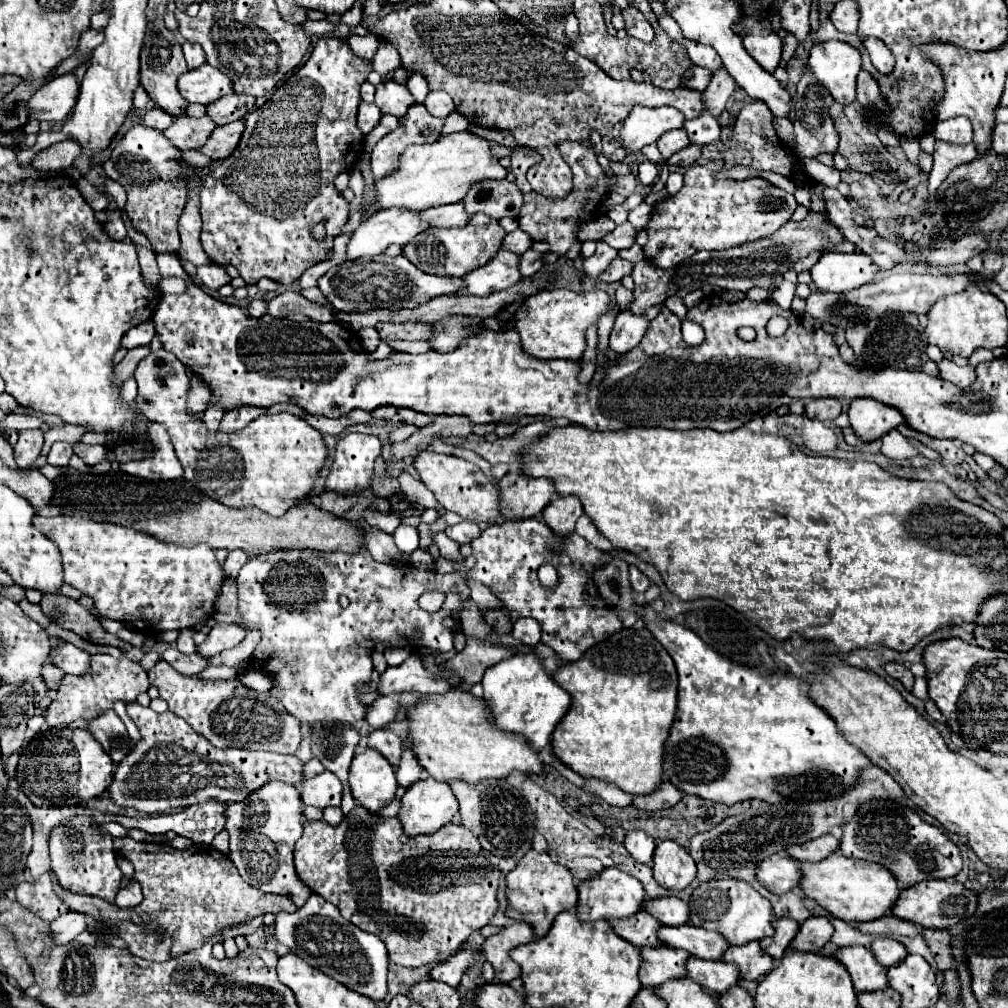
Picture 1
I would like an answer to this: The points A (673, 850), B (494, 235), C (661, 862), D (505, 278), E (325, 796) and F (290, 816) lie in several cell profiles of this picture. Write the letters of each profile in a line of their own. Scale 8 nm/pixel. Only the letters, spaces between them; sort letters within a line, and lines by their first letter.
A C
B
D
E
F

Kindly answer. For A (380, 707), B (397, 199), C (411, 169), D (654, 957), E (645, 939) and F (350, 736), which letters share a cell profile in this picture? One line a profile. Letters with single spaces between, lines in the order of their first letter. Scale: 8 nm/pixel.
A
B C
D
E
F

